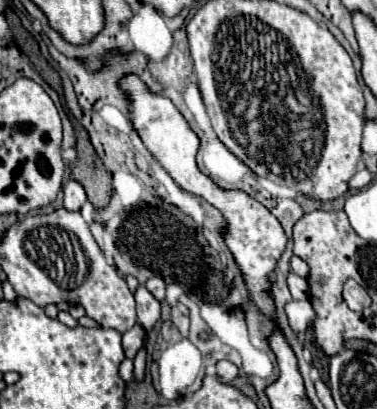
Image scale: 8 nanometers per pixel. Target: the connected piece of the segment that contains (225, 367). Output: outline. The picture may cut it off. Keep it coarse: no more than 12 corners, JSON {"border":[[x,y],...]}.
{"border":[[231,361],[217,363],[217,379],[231,383],[239,369]]}

